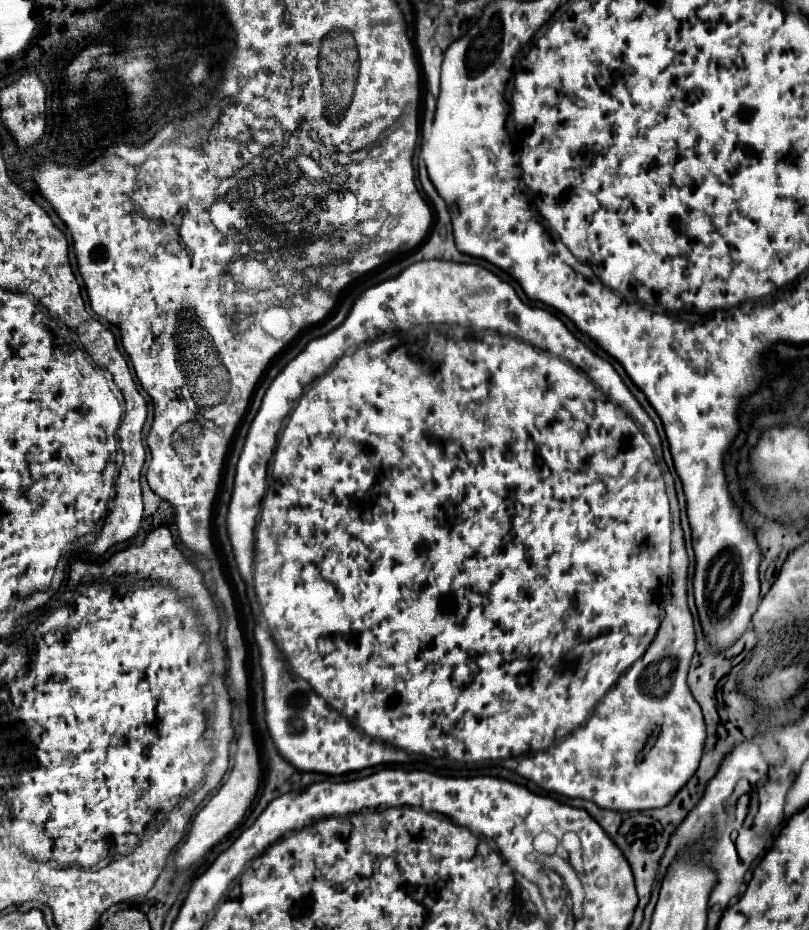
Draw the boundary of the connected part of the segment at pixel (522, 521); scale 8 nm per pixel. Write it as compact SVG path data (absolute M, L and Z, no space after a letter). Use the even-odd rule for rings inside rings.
M423 260L423 262L411 264L411 266L405 268L399 276L395 276L395 278L391 278L391 280L385 280L385 282L381 282L381 284L377 284L377 286L365 290L365 292L353 302L353 308L351 308L351 312L347 314L347 318L345 318L345 322L343 322L341 326L337 326L333 332L329 332L329 334L325 334L325 336L319 336L319 338L311 340L311 342L305 346L305 350L303 350L295 360L291 360L291 362L283 368L283 372L271 382L269 390L265 392L263 402L261 402L261 408L259 408L259 412L257 412L257 416L255 416L255 420L253 420L253 424L251 424L251 428L249 428L249 434L247 434L247 440L245 440L245 448L243 448L241 458L239 458L239 464L237 464L235 488L233 488L233 496L231 496L231 504L229 504L229 514L227 514L227 530L229 530L229 538L231 538L231 544L233 544L233 552L235 552L235 558L237 558L239 572L241 572L241 576L243 576L245 581L253 578L253 556L255 556L255 592L257 592L257 598L259 598L263 616L265 616L267 626L269 626L269 628L265 628L265 620L263 620L263 618L259 618L259 620L257 620L257 626L255 626L255 640L257 640L259 650L261 650L261 668L263 668L263 688L265 688L267 726L269 726L269 734L271 734L271 738L273 738L277 750L281 752L281 756L283 756L285 760L289 760L297 770L303 770L303 772L321 772L321 774L345 774L345 772L353 772L353 770L359 770L359 768L369 768L369 766L379 766L379 764L389 764L389 762L391 762L391 764L403 764L403 762L407 762L407 754L405 754L405 752L417 752L417 754L435 756L435 758L445 756L445 758L449 758L449 760L459 760L459 762L481 762L481 760L501 760L501 758L509 758L509 760L505 762L507 768L511 768L513 772L517 772L517 774L521 774L521 776L533 780L535 784L539 784L539 786L545 788L547 792L563 794L563 796L569 796L569 798L591 800L591 802L595 802L599 808L605 808L605 810L631 812L631 810L661 808L661 806L669 804L669 800L673 800L673 796L687 784L687 780L689 780L689 778L693 776L693 772L699 768L699 760L701 760L701 754L703 754L703 744L705 744L707 732L701 706L699 706L693 694L689 692L689 686L687 686L689 662L691 662L691 656L693 656L693 650L695 650L693 616L691 616L691 612L689 612L689 608L687 608L687 564L689 564L689 560L687 560L685 542L683 542L683 530L680 524L680 507L675 491L674 479L671 473L669 473L668 466L666 466L663 459L661 438L659 437L656 426L653 420L647 416L647 412L641 408L641 404L635 400L635 396L627 390L627 386L623 384L623 380L619 378L619 374L613 370L613 366L611 366L607 360L599 358L599 356L593 354L587 346L583 346L583 342L579 342L579 340L565 328L565 324L563 324L557 316L553 316L553 314L549 314L549 312L545 312L545 310L537 310L537 308L531 308L531 306L523 304L523 302L519 300L519 296L515 294L515 290L513 290L507 282L499 280L493 272L485 270L483 266L477 266L477 264L457 264L457 262L447 262L447 260ZM447 324L461 324L461 326L467 326L467 328L473 328L473 326L475 326L475 330L485 330L485 332L471 332L471 330L467 330L467 328L461 328L461 326L447 326ZM411 326L415 326L411 332L395 332L395 334L391 336L391 344L397 346L397 348L387 356L387 360L371 358L371 356L367 354L365 348L357 348L357 350L353 352L353 356L345 354L345 350L351 348L351 346L357 346L357 344L363 344L363 342L367 342L367 340L373 340L373 338L377 338L377 336L381 336L381 334L385 334L385 332L391 332L391 330L407 330L407 328L411 328ZM481 386L487 386L487 394L485 394L487 400L485 400L485 398L479 398L479 394L477 394ZM287 416L289 416L289 424L287 424L287 428L281 432L279 446L277 446L277 434L279 434L281 424L283 424L283 420L285 420ZM407 442L417 442L419 448L421 448L421 454L417 454L417 456L413 458L413 460L419 464L419 468L415 468L415 472L411 474L411 476L415 476L415 480L411 480L411 478L405 476L405 478L399 482L399 480L397 480L397 474L399 474L399 468L401 468L399 464L401 464L403 446L405 446ZM273 452L275 452L273 478L279 482L279 486L269 488L269 492L267 492L267 496L265 496L265 478L267 478L267 466L269 466L267 462L271 460ZM383 466L389 466L389 468L391 468L391 484L389 484L389 488L387 488L387 482L381 486L381 470L383 470ZM363 498L369 498L369 500L373 502L373 506L371 506L371 510L369 510L367 516L359 518L359 516L355 516L353 510L357 508L357 504L361 504ZM277 646L283 650L285 660L289 662L291 670L293 670L297 676L293 676L293 672L289 672L289 666L285 664L281 652L277 652ZM591 706L595 708L595 714L589 718L589 722L587 722L585 726L581 726L581 724L585 722L585 718L589 716ZM657 726L661 726L661 734L659 734L655 746L649 750L649 754L647 754L645 758L641 757L641 762L638 762L637 756L639 756L639 752L645 748L645 744L647 744L651 732L653 732Z

